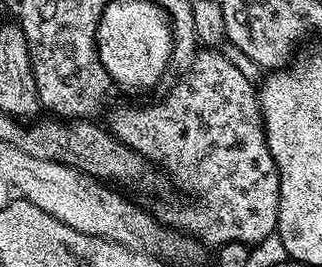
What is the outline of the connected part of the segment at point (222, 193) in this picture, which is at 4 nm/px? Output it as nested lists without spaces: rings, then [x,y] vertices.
[[[217,48],[198,49],[186,70],[189,71],[158,102],[149,102],[146,106],[115,107],[109,114],[107,129],[164,172],[170,183],[173,181],[183,193],[193,197],[190,202],[181,202],[160,211],[159,217],[166,226],[196,238],[206,248],[232,242],[256,247],[256,242],[274,237],[279,220],[279,172],[271,148],[267,146],[261,105],[257,99],[258,87]]]

